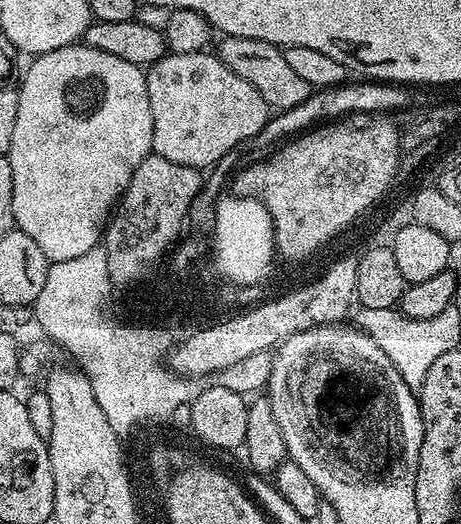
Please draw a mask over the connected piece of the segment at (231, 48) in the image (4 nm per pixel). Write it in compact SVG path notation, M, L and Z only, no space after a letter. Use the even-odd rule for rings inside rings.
M227 36L220 42L221 45L220 43L216 45L215 55L229 70L239 74L243 82L251 82L251 86L259 90L263 102L267 102L270 109L278 113L291 110L314 93L314 87L309 85L306 79L302 79L302 76L287 63L285 53L278 45L263 42L259 38L239 38L238 36Z

